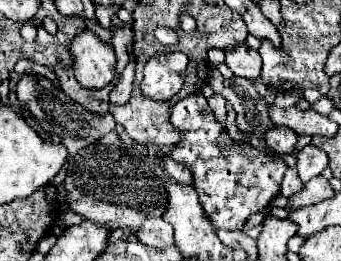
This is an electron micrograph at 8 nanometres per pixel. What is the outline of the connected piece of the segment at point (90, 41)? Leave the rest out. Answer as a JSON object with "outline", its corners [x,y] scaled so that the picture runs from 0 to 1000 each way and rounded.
{"outline":[[[267,115],[226,130],[220,161],[208,169],[208,199],[220,284],[238,330],[302,337],[337,299],[337,192]]]}

